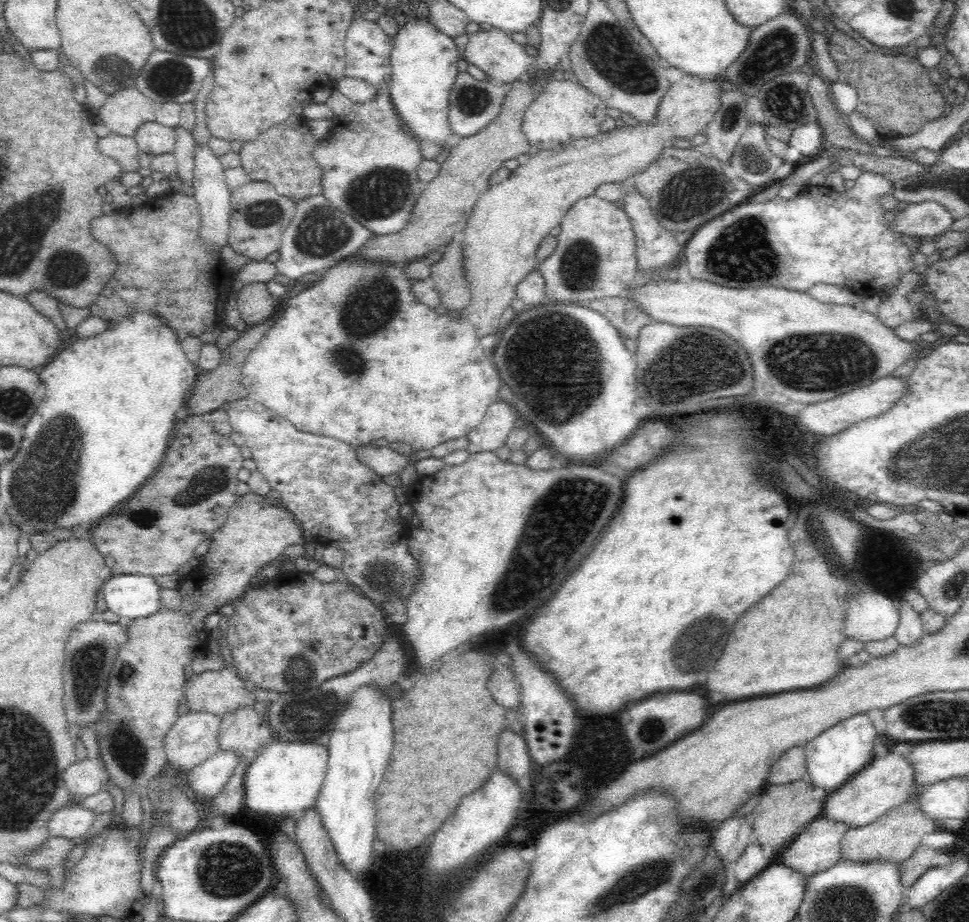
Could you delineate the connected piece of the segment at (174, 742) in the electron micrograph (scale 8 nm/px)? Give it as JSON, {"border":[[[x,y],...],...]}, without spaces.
{"border":[[[184,710],[166,734],[166,756],[168,764],[182,774],[194,770],[200,762],[220,750],[218,732],[222,716],[208,712]]]}

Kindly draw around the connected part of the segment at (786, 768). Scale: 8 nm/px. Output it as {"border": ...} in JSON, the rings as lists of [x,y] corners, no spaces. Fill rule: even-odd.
{"border":[[[794,746],[782,754],[782,758],[772,766],[768,784],[770,786],[782,786],[792,784],[796,780],[804,780],[808,774],[806,770],[806,752],[802,746]]]}

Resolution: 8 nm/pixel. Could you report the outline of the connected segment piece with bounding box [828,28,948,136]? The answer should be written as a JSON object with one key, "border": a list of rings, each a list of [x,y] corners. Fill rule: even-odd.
{"border":[[[834,32],[828,38],[828,50],[838,66],[840,82],[852,86],[858,92],[856,110],[872,120],[874,128],[878,128],[884,136],[912,136],[928,122],[942,118],[948,112],[944,102],[946,90],[934,86],[930,80],[930,68],[922,66],[918,58],[910,58],[904,54],[884,56],[878,52],[870,52],[860,46],[850,34]]]}

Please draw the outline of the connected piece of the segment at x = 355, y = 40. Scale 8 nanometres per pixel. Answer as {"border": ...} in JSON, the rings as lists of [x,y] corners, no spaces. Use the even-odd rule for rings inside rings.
{"border":[[[354,20],[346,36],[346,76],[364,80],[374,88],[388,88],[392,82],[394,42],[378,24]]]}

